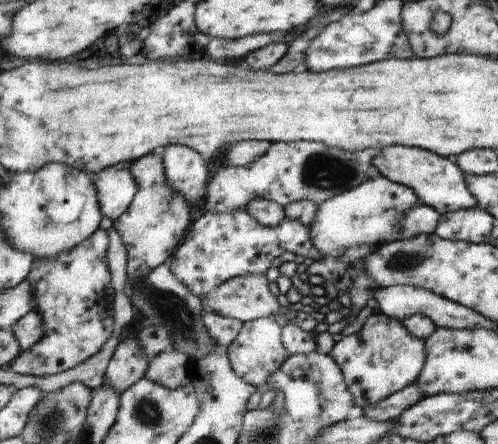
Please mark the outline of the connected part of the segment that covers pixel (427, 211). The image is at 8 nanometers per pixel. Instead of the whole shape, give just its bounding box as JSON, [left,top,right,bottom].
[400,202,442,239]

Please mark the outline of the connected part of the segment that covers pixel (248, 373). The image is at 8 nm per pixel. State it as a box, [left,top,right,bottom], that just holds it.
[228,317,289,388]

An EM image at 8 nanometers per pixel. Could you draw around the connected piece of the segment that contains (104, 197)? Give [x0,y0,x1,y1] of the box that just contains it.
[90,163,139,222]

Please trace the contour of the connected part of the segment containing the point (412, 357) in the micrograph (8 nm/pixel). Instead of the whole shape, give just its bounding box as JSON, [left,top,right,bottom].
[330,310,427,409]

